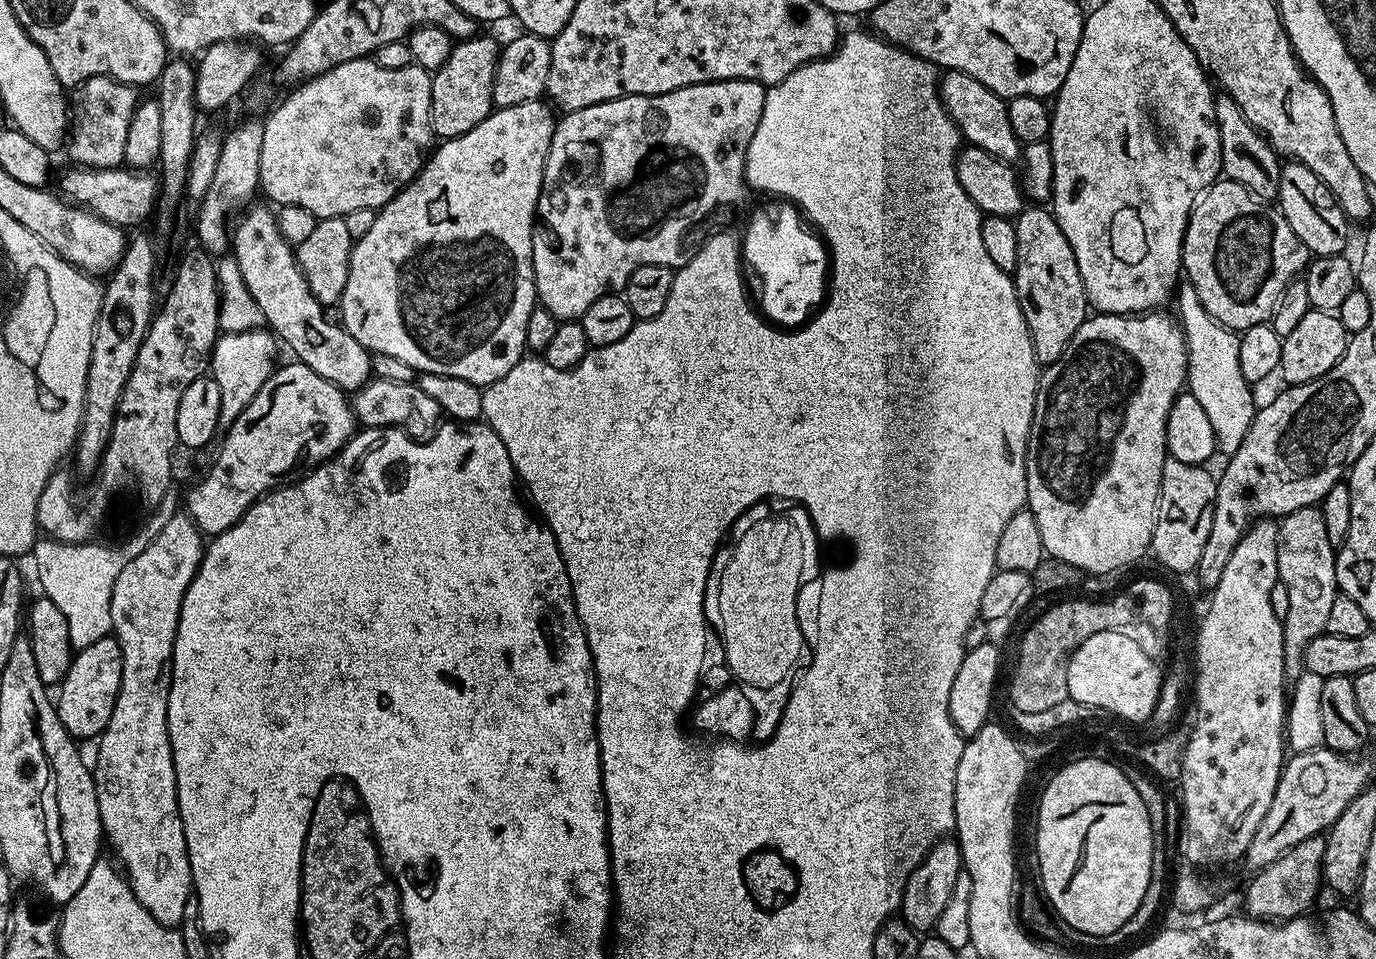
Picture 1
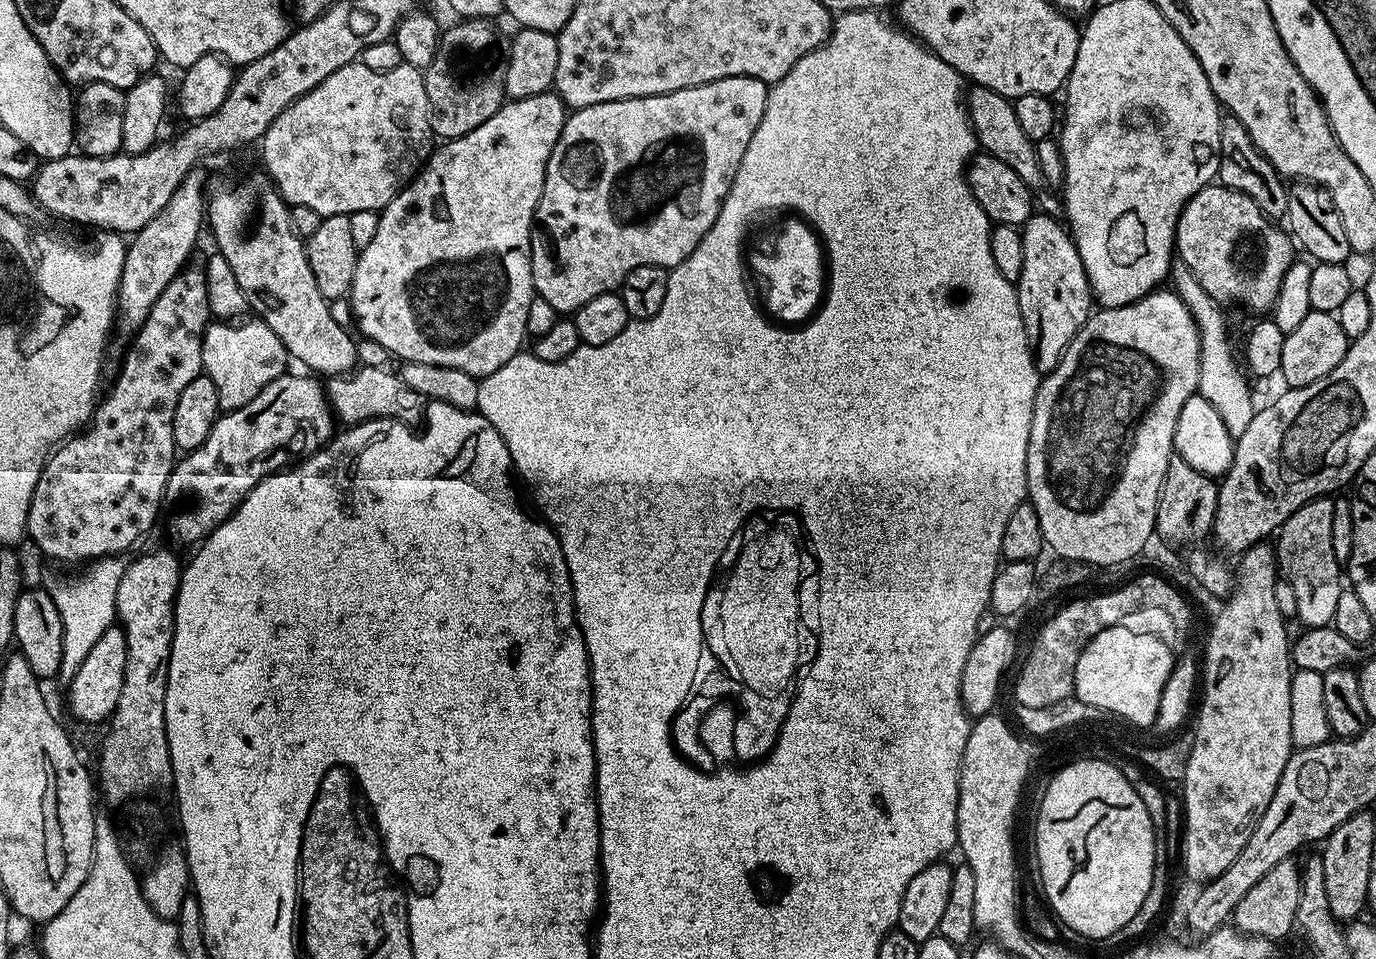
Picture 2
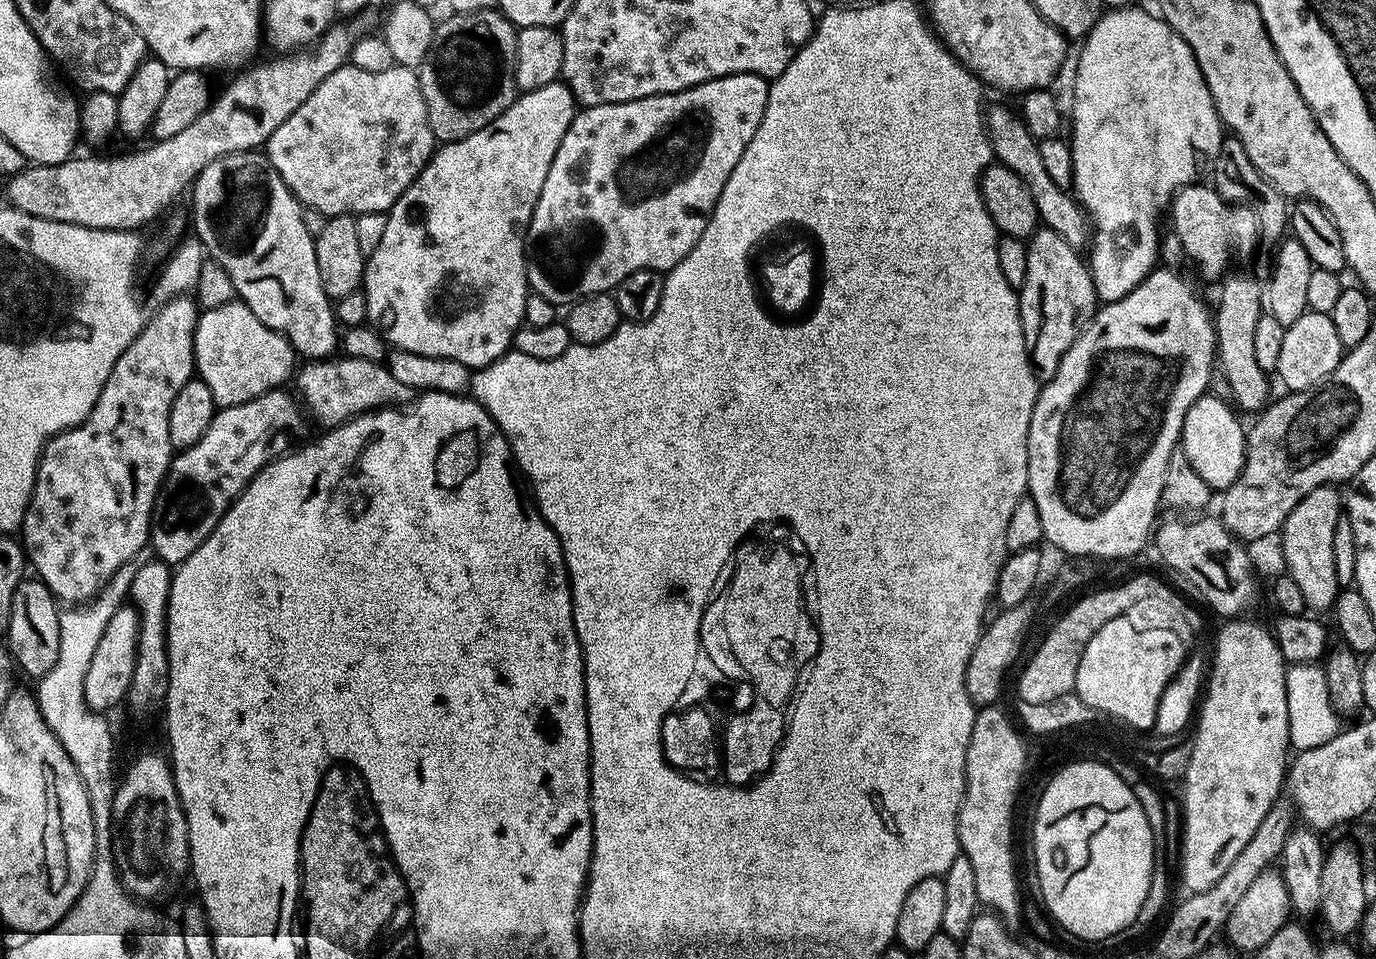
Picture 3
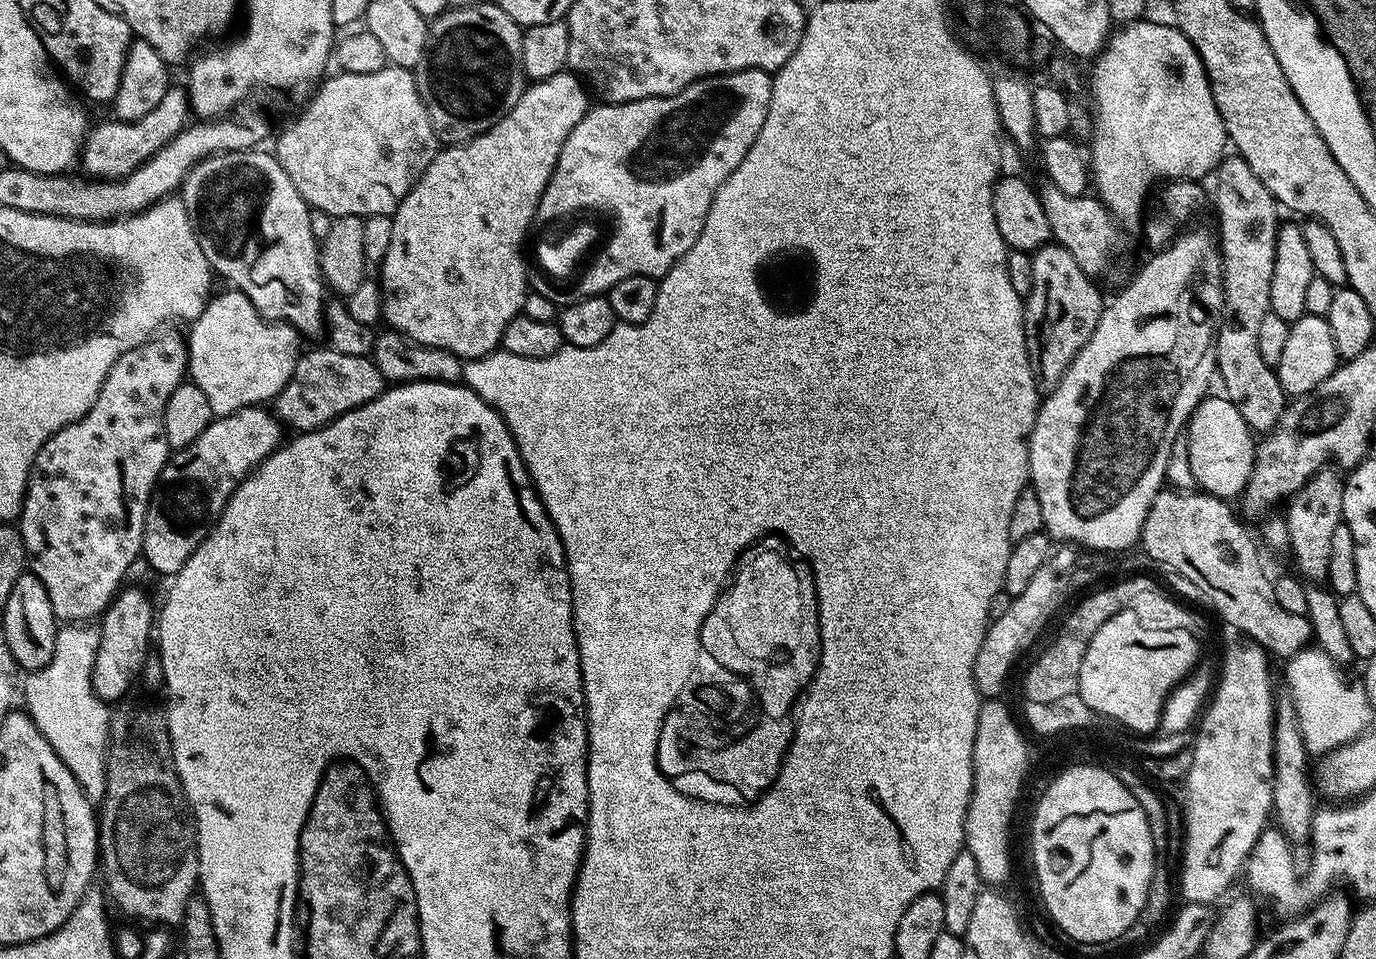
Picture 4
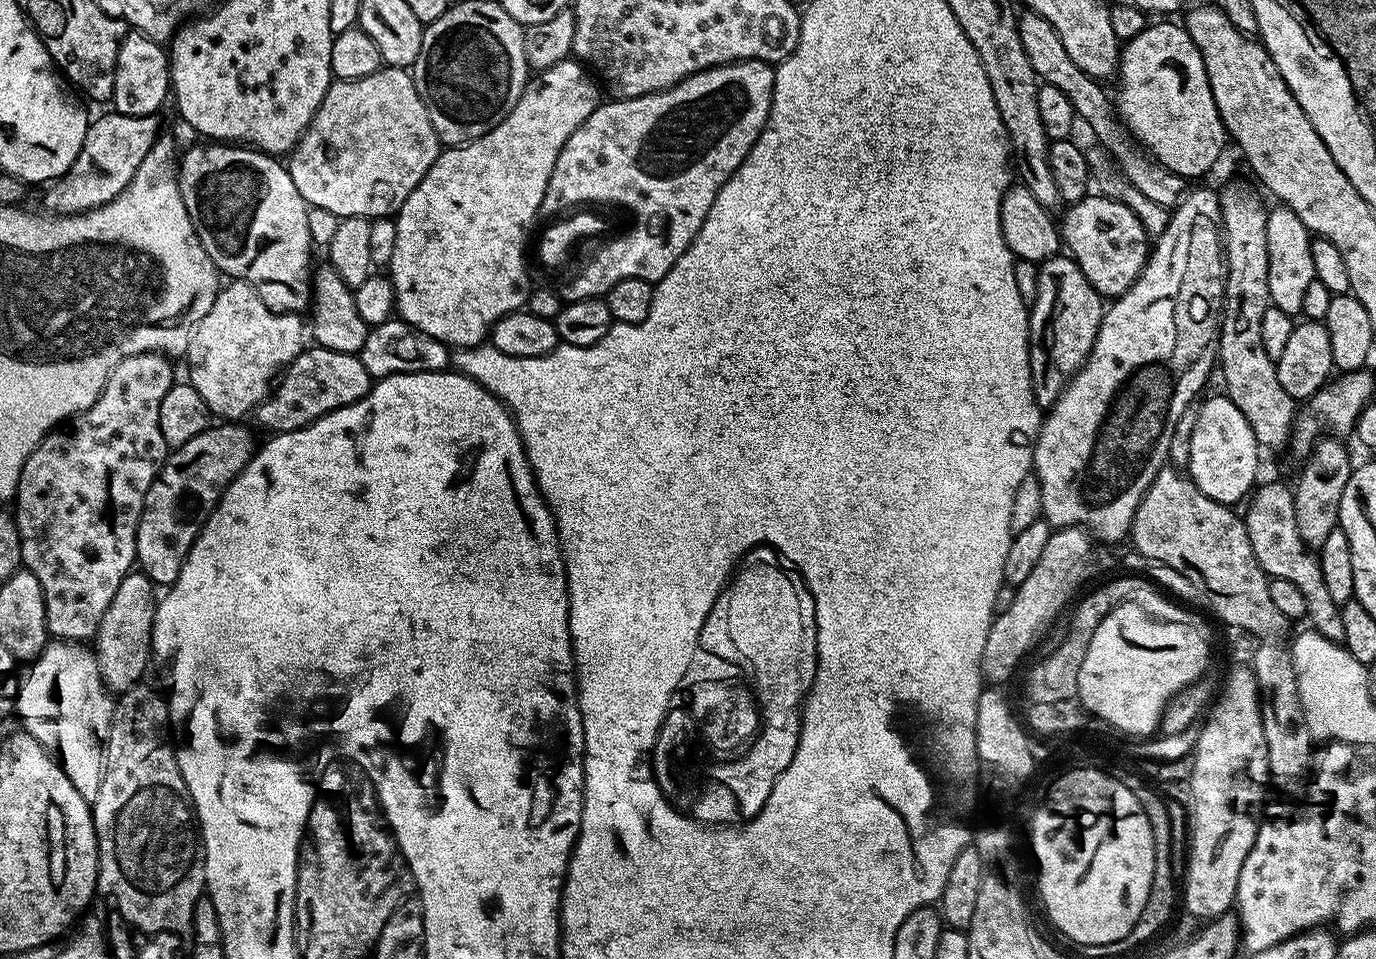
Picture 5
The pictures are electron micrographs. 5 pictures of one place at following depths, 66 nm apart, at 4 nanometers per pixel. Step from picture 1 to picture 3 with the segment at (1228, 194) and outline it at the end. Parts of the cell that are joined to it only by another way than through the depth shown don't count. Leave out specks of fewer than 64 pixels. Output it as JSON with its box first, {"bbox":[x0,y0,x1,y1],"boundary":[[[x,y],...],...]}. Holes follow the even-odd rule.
{"bbox":[1170,184,1261,281],"boundary":[[[1185,184],[1172,197],[1170,216],[1172,212],[1172,224],[1176,227],[1176,236],[1181,244],[1179,247],[1185,257],[1196,263],[1197,270],[1206,279],[1219,281],[1229,271],[1227,268],[1232,260],[1246,259],[1255,250],[1256,244],[1261,243],[1260,223],[1256,221],[1252,209],[1242,204],[1228,203],[1216,193],[1215,187],[1205,184]]]}

